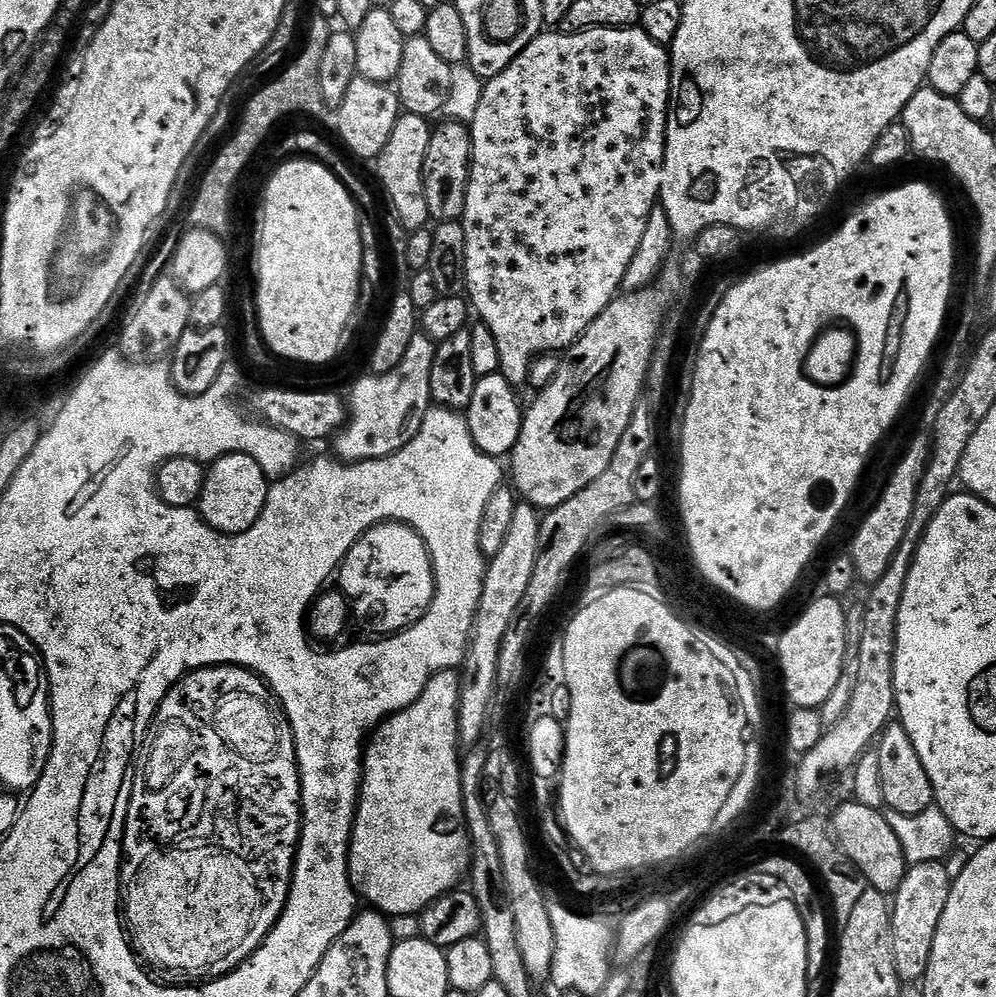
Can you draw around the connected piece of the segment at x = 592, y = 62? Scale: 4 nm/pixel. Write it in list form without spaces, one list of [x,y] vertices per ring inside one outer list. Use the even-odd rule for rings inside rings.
[[[643,27],[635,28],[591,28],[585,32],[570,32],[563,30],[544,30],[539,36],[535,36],[530,42],[530,46],[526,46],[526,50],[522,50],[522,54],[518,54],[518,58],[514,58],[514,62],[510,62],[510,66],[506,66],[506,70],[502,70],[502,74],[498,74],[494,79],[485,83],[482,90],[482,102],[478,102],[478,110],[470,117],[470,131],[472,134],[472,169],[468,172],[468,189],[466,190],[466,202],[464,203],[464,214],[462,223],[464,233],[466,234],[466,296],[470,301],[471,307],[480,315],[479,323],[483,327],[490,330],[490,334],[494,338],[494,342],[498,346],[498,369],[499,375],[504,376],[513,386],[521,386],[528,380],[528,371],[532,368],[532,359],[540,356],[543,352],[560,352],[572,347],[580,335],[590,327],[594,321],[598,319],[606,310],[606,306],[610,306],[614,297],[621,291],[624,275],[630,266],[630,262],[634,262],[634,254],[638,254],[638,246],[642,246],[642,238],[646,234],[646,222],[650,218],[650,210],[657,207],[660,199],[660,187],[662,186],[662,166],[664,165],[664,147],[666,146],[666,134],[668,133],[668,99],[672,93],[672,61],[670,52],[667,47],[658,42],[654,42],[654,38],[650,38],[650,34],[646,34]]]

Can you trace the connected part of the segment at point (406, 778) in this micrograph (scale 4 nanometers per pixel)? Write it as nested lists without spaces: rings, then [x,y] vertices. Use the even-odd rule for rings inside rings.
[[[449,670],[439,672],[422,690],[422,694],[406,710],[393,712],[383,724],[371,733],[364,750],[362,761],[362,783],[360,798],[356,809],[356,824],[352,828],[352,842],[348,846],[348,880],[356,890],[361,901],[369,900],[375,911],[384,913],[389,918],[411,916],[424,911],[430,904],[435,904],[441,896],[457,887],[456,879],[460,871],[465,871],[466,861],[470,856],[469,834],[465,829],[463,788],[460,785],[462,761],[462,741],[460,739],[460,672]]]

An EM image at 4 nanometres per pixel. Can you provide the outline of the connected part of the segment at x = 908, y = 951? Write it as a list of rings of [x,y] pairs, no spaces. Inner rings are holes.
[[[926,861],[911,865],[902,878],[902,886],[898,886],[894,893],[890,904],[892,949],[894,966],[901,981],[923,981],[930,962],[930,950],[934,948],[934,934],[938,934],[938,922],[942,922],[942,910],[946,910],[952,882],[941,861]]]

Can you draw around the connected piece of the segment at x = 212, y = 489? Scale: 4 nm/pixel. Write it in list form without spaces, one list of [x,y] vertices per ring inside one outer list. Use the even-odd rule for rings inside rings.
[[[235,452],[224,456],[221,460],[211,461],[204,477],[202,494],[198,505],[199,515],[209,528],[230,535],[250,530],[254,522],[262,514],[266,506],[266,498],[270,487],[267,480],[266,469],[258,466],[254,458],[250,458],[241,452]]]

